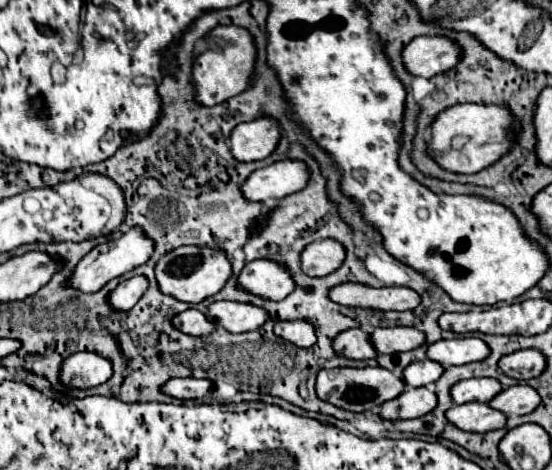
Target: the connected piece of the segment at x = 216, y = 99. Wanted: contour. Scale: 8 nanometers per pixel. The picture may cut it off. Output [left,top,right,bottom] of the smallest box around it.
[194,27,256,107]

